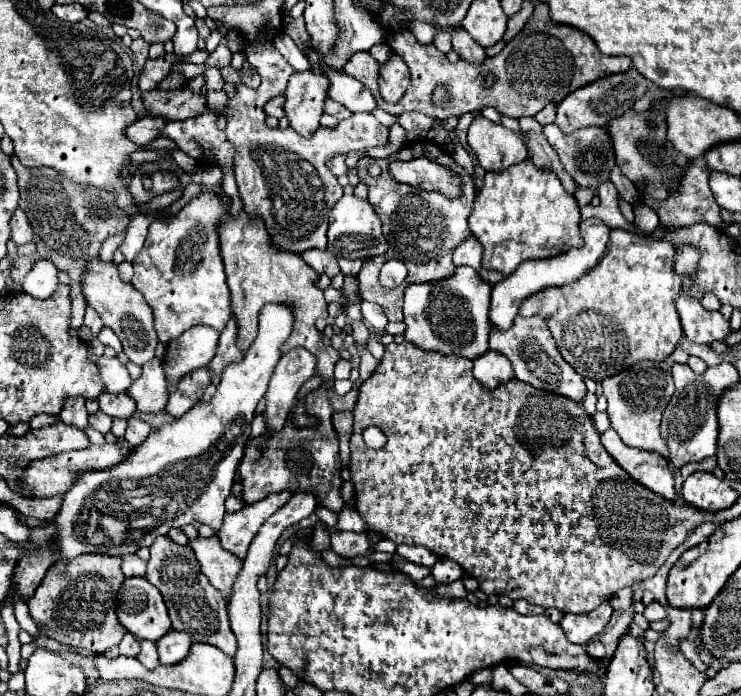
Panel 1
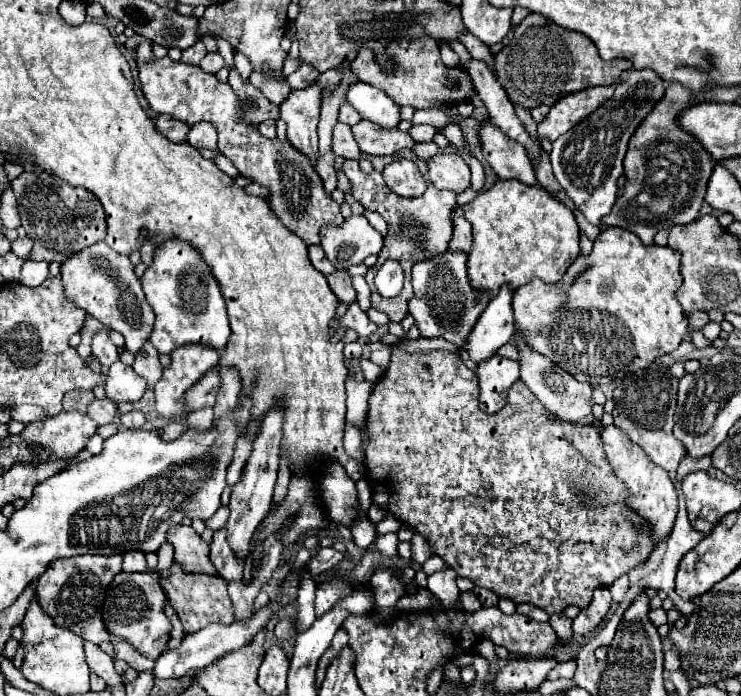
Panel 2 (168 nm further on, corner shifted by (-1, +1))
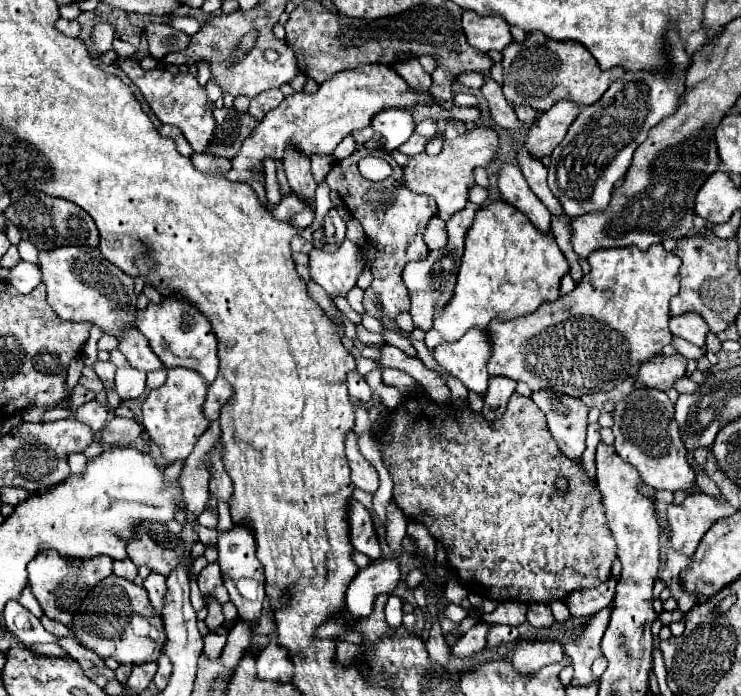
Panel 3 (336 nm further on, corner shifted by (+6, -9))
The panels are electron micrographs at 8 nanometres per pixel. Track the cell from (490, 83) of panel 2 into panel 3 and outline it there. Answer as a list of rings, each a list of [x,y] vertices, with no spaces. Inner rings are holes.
[[[520,147],[518,153],[520,153],[520,155],[518,155],[518,165],[520,165],[520,169],[522,169],[522,173],[524,173],[530,189],[536,193],[536,197],[548,207],[548,211],[550,211],[552,215],[556,215],[556,217],[566,215],[564,209],[562,209],[562,205],[558,203],[558,199],[554,199],[552,191],[548,189],[548,183],[546,183],[546,167],[544,167],[540,161],[534,161],[534,159],[526,153],[524,147]]]

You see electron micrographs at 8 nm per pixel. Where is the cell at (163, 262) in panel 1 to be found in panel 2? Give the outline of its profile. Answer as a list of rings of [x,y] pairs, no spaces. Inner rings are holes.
[[[177,237],[163,241],[155,249],[153,261],[141,277],[141,285],[155,313],[155,325],[149,341],[159,353],[169,353],[183,343],[205,343],[215,349],[223,349],[227,345],[231,329],[225,297],[217,279],[211,275],[209,265],[193,245]]]

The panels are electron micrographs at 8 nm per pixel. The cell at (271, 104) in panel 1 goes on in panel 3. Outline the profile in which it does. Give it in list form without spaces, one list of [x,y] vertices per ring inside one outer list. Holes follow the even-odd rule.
[[[214,109],[214,137],[210,141],[210,147],[206,149],[206,155],[214,157],[226,157],[232,159],[238,149],[242,147],[242,141],[250,137],[254,127],[258,125],[250,113],[238,113],[236,109]]]

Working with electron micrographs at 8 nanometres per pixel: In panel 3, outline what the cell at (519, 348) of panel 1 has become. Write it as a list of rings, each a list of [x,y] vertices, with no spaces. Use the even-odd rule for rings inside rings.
[[[534,391],[532,401],[544,411],[548,429],[562,453],[574,463],[580,463],[584,453],[588,407],[576,397],[556,395],[552,391]]]

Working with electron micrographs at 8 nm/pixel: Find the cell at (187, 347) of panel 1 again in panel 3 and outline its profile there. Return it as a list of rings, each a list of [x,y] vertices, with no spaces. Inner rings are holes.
[[[178,367],[168,369],[166,383],[158,389],[152,389],[148,397],[142,403],[142,425],[152,437],[152,441],[160,447],[164,457],[164,467],[184,461],[192,447],[196,445],[198,437],[206,431],[210,421],[202,413],[202,405],[206,399],[206,383],[202,383],[202,377],[190,369]]]

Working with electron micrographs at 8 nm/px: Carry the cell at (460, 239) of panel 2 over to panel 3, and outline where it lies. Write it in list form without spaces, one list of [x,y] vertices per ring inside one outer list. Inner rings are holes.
[[[434,215],[428,223],[424,233],[424,243],[430,249],[442,249],[446,245],[446,223],[438,215]]]

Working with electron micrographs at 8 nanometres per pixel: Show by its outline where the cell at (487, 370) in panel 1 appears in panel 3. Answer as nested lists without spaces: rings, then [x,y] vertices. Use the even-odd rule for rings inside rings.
[[[506,377],[490,379],[490,387],[488,387],[488,393],[484,399],[484,409],[482,409],[484,419],[488,419],[488,421],[500,419],[506,411],[508,399],[512,397],[514,391],[516,391],[516,383],[512,379],[506,379]]]

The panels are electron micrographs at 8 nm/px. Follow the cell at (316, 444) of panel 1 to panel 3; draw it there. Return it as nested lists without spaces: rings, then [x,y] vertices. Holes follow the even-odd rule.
[[[352,501],[350,505],[350,541],[356,551],[368,555],[372,561],[382,557],[370,511],[366,511],[358,501]]]

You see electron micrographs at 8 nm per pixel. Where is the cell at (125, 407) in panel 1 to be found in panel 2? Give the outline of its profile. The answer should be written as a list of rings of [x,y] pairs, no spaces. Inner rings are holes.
[[[115,361],[109,369],[107,375],[107,385],[105,385],[105,395],[113,403],[129,401],[135,403],[143,397],[145,393],[145,381],[133,373],[131,367],[123,365],[121,361]]]

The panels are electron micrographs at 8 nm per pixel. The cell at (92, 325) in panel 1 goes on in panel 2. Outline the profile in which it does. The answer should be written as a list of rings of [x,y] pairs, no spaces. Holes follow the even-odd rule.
[[[99,331],[93,335],[93,355],[101,365],[111,365],[115,359],[119,359],[117,347],[111,343],[107,331]]]

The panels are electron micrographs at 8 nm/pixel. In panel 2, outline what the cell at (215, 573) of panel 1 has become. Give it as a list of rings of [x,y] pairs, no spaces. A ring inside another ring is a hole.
[[[175,525],[167,533],[167,541],[175,547],[175,561],[191,573],[205,573],[217,577],[217,569],[209,557],[209,545],[195,533],[193,527]]]

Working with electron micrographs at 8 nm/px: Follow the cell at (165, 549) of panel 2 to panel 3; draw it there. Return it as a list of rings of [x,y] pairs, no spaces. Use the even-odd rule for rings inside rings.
[[[150,573],[150,577],[144,581],[144,589],[150,595],[150,603],[156,611],[162,609],[164,603],[164,593],[166,593],[166,577],[160,577],[156,573]]]

